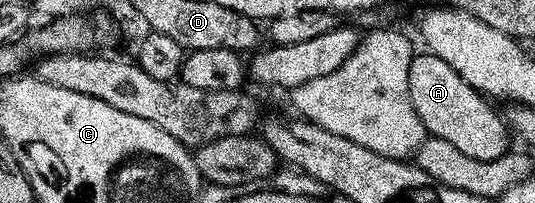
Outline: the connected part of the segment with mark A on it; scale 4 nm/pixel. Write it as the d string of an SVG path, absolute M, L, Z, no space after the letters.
M427 52L417 53L410 64L408 91L412 107L418 112L425 131L431 137L450 140L450 144L454 144L454 148L458 148L458 152L466 152L466 156L474 156L474 160L494 160L498 156L509 153L510 127L507 121L501 115L499 118L495 108L492 107L495 105L479 90L466 84L466 80L462 80L462 76L458 76L458 72L454 72L454 68L450 68L450 64L446 64L446 60Z

